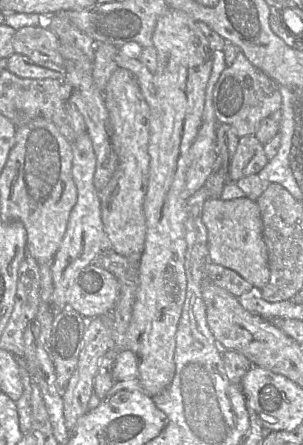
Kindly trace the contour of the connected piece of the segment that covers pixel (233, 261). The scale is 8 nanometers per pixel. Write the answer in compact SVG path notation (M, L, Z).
M247 197L226 201L208 198L203 205L202 220L207 228L209 261L235 271L256 291L265 287L270 280L270 269L257 202Z

